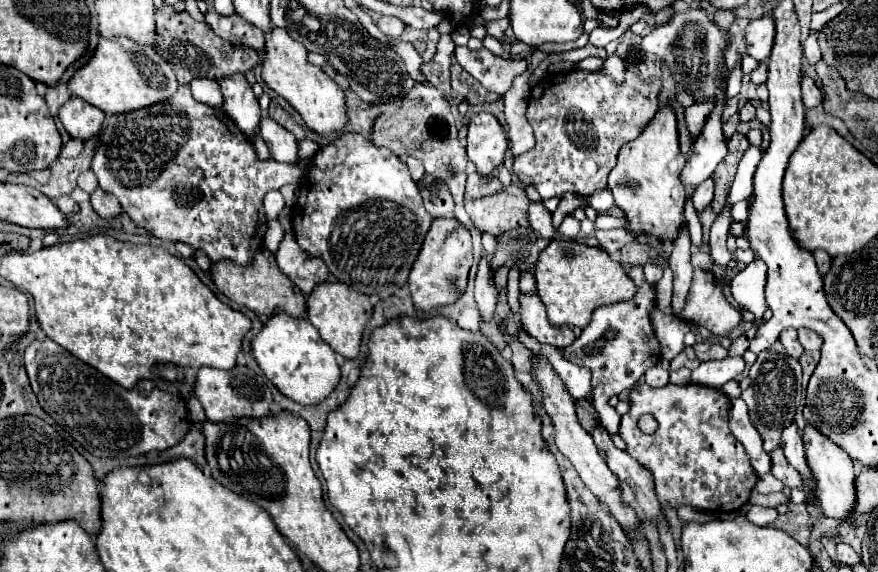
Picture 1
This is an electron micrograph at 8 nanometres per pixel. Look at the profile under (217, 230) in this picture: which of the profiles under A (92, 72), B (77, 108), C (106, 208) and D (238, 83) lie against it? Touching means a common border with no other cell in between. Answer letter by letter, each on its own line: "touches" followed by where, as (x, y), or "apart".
A: touches (145, 107)
B: touches (102, 124)
C: touches (114, 195)
D: touches (234, 122)

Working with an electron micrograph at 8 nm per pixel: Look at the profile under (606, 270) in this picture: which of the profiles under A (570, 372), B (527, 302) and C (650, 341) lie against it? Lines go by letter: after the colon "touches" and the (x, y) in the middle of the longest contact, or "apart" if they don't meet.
A: apart
B: touches (547, 315)
C: touches (618, 302)

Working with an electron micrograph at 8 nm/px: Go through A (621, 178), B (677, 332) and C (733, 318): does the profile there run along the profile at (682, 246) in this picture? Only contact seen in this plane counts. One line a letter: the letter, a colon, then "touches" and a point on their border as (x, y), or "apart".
A: touches (679, 233)
B: touches (676, 316)
C: touches (687, 293)

